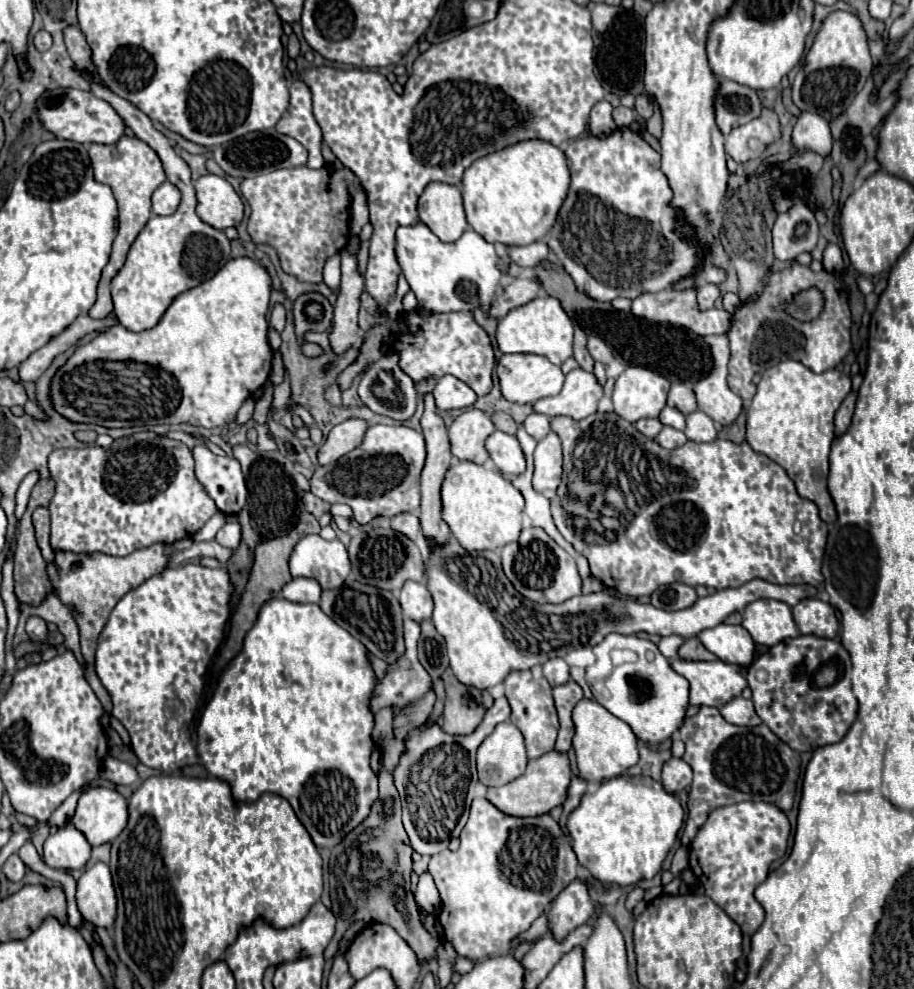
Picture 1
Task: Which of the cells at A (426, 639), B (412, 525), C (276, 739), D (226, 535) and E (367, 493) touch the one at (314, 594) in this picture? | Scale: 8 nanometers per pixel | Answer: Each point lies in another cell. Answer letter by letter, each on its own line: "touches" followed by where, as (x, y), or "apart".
A: apart
B: apart
C: touches (296, 602)
D: apart
E: apart

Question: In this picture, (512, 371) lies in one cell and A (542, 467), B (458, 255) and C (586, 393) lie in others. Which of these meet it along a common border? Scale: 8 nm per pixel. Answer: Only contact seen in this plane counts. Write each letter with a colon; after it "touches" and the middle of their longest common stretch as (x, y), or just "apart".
A: apart
B: apart
C: touches (552, 395)

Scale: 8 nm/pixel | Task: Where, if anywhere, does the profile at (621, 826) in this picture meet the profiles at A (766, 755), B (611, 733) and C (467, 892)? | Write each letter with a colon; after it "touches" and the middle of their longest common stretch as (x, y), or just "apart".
A: touches (685, 815)
B: touches (609, 778)
C: touches (571, 847)

